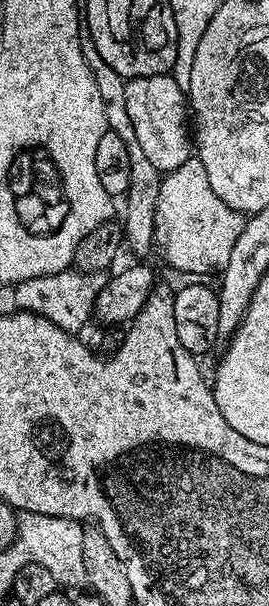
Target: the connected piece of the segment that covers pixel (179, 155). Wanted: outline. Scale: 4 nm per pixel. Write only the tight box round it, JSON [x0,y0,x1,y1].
[125,74,191,171]

